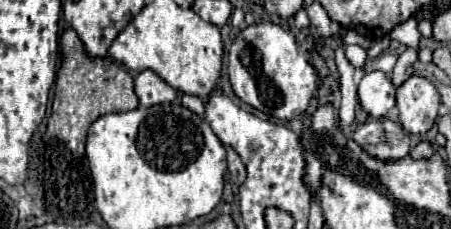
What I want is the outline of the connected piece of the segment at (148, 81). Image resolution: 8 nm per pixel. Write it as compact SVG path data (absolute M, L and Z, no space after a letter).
M145 69L135 77L135 95L141 105L151 107L151 105L173 101L177 97L177 91L169 87L157 73Z

